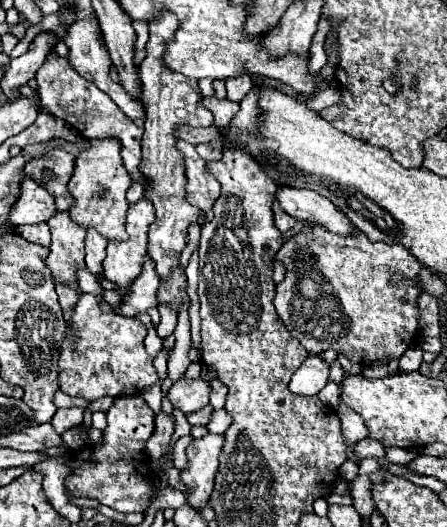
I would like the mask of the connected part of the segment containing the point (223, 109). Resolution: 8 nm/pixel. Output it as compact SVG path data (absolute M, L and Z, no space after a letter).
M210 96L210 98L204 98L204 106L214 114L214 124L220 128L220 130L226 130L230 120L236 116L236 112L239 111L238 102L230 102L230 100L218 100L216 96Z

